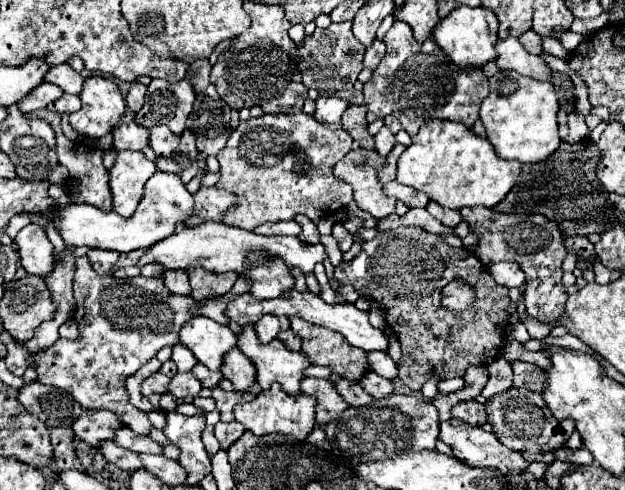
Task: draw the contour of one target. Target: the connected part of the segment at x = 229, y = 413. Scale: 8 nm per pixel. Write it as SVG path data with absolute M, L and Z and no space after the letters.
M217 386L217 388L213 388L213 398L217 402L217 410L221 412L221 420L231 422L233 420L233 406L243 402L243 392L225 392Z

